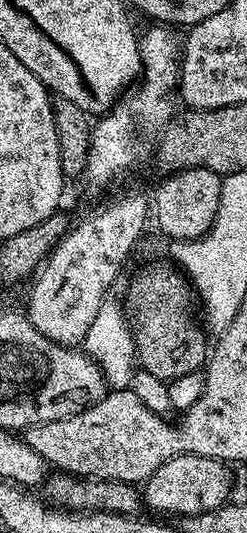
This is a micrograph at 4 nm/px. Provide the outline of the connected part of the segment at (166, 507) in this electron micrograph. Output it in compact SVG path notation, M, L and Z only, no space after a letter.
M174 456L169 458L148 480L141 496L155 512L164 512L167 516L196 516L228 503L231 492L231 476L227 473L228 465L222 460L204 456Z

